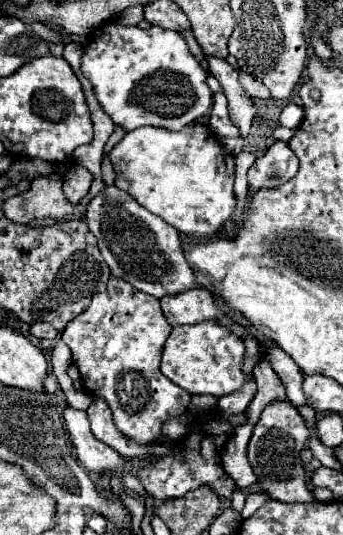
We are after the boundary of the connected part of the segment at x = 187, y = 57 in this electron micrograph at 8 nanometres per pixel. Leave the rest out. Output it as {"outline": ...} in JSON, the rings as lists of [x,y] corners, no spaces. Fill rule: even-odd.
{"outline":[[[115,21],[103,23],[85,47],[81,73],[93,83],[93,93],[103,111],[125,131],[139,127],[181,131],[201,119],[213,103],[207,73],[191,55],[185,39],[177,31],[157,25],[141,29],[123,27]]]}

